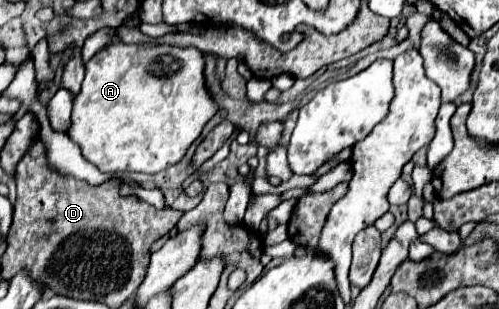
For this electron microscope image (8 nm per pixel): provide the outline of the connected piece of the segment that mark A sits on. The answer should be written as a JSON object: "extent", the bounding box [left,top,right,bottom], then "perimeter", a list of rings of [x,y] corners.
{"extent":[70,44,218,172],"perimeter":[[[108,44],[102,50],[98,50],[88,62],[86,62],[86,78],[82,82],[82,90],[74,100],[74,108],[72,108],[72,128],[70,128],[70,138],[82,148],[82,156],[92,162],[100,172],[160,172],[166,170],[174,164],[178,164],[186,150],[192,146],[192,142],[202,134],[202,128],[206,126],[206,122],[218,112],[218,104],[214,100],[214,96],[208,92],[206,88],[206,80],[204,80],[204,54],[192,46],[188,48],[180,48],[180,46],[172,46],[172,44]]]}

